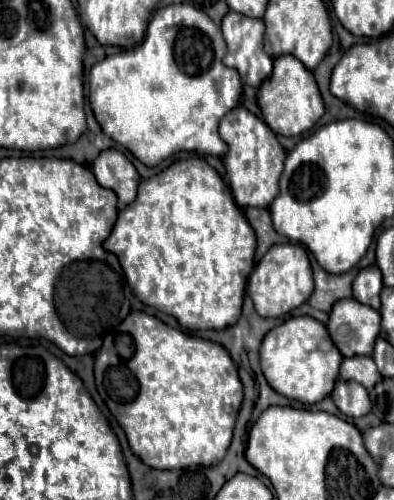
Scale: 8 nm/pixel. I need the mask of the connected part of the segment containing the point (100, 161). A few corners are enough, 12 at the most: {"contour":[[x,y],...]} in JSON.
{"contour":[[103,150],[93,174],[121,204],[137,196],[139,174],[119,150]]}

